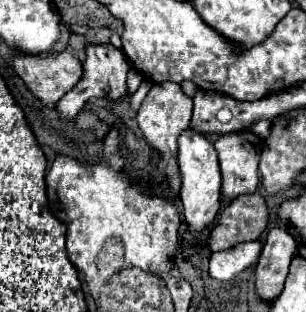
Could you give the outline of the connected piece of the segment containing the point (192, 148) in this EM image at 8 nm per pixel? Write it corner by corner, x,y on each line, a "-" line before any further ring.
192,127
184,129
178,143
178,163
182,171
182,205
184,205
184,223
196,235
200,235
216,217
220,209
220,169
218,155
214,145
204,133
194,131

